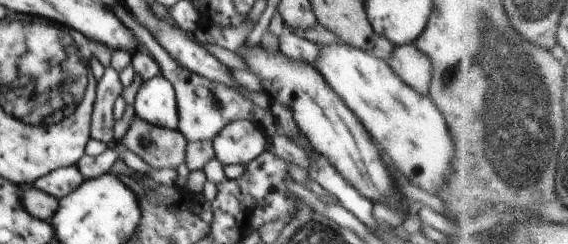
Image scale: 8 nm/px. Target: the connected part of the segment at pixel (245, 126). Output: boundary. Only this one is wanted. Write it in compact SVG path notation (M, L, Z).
M250 120L227 124L212 140L214 158L226 165L249 164L261 157L268 145L267 135L260 126Z

